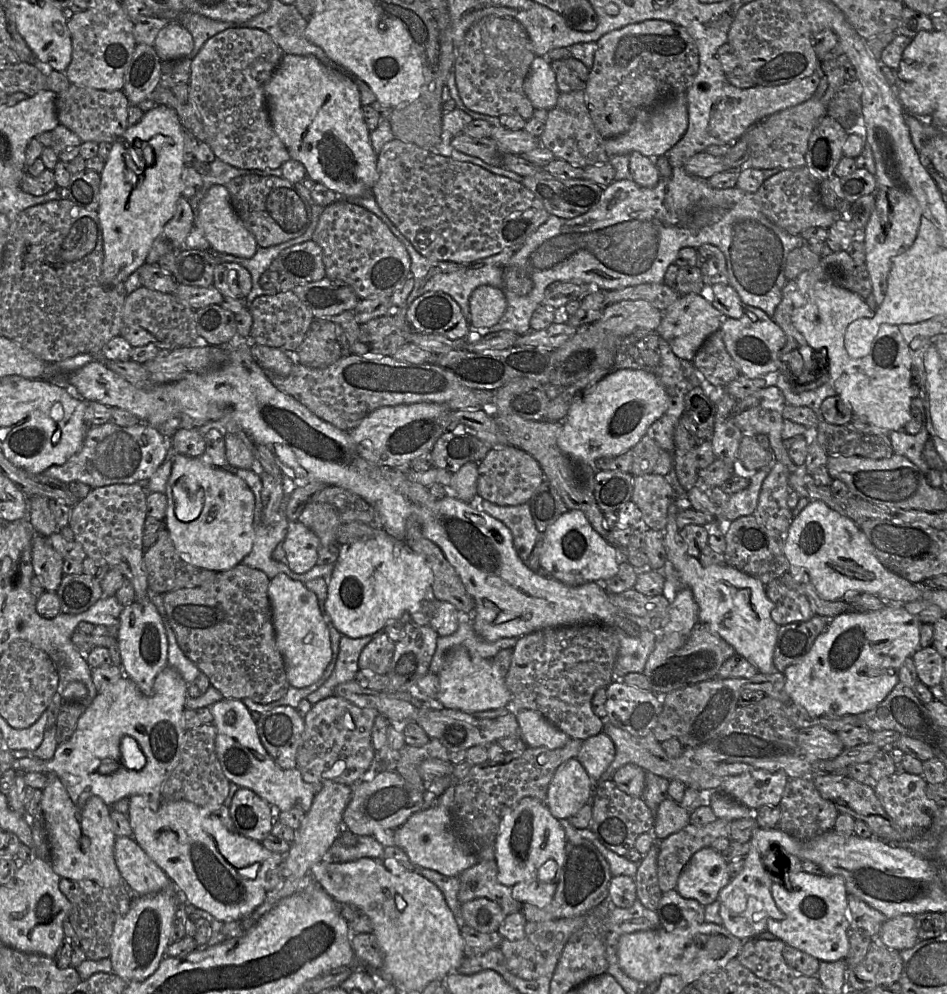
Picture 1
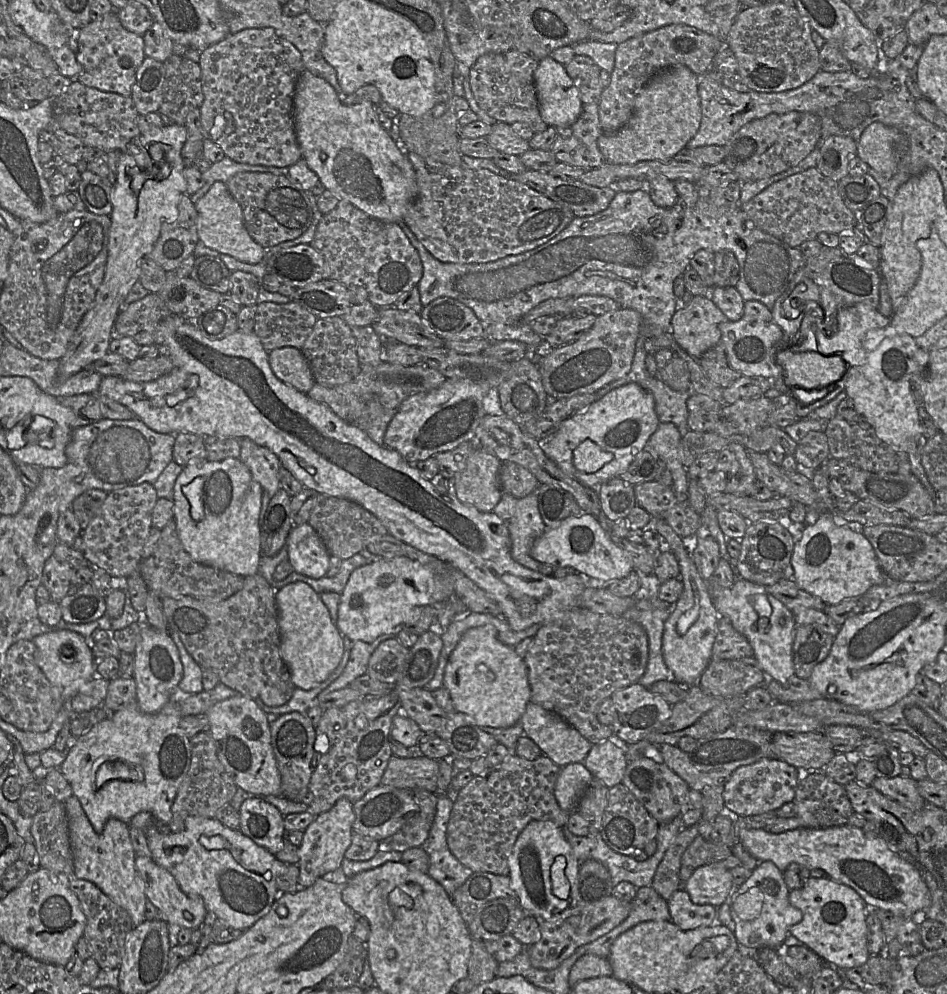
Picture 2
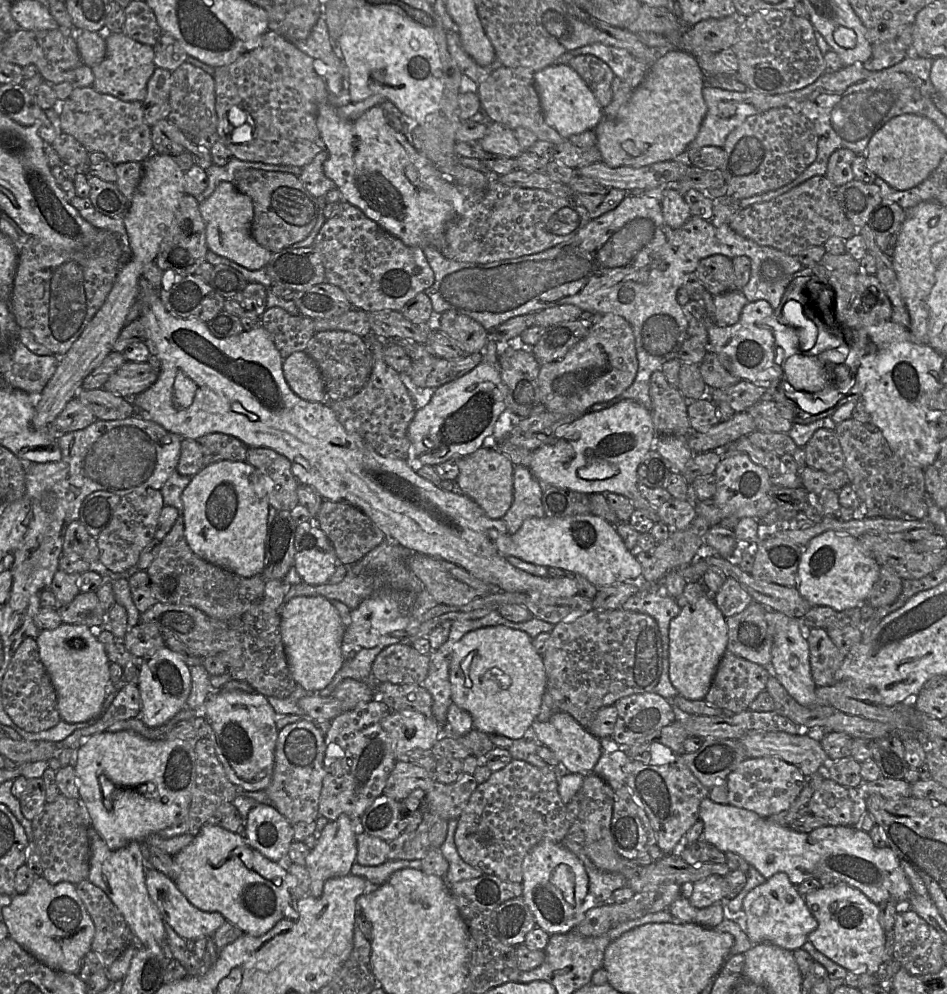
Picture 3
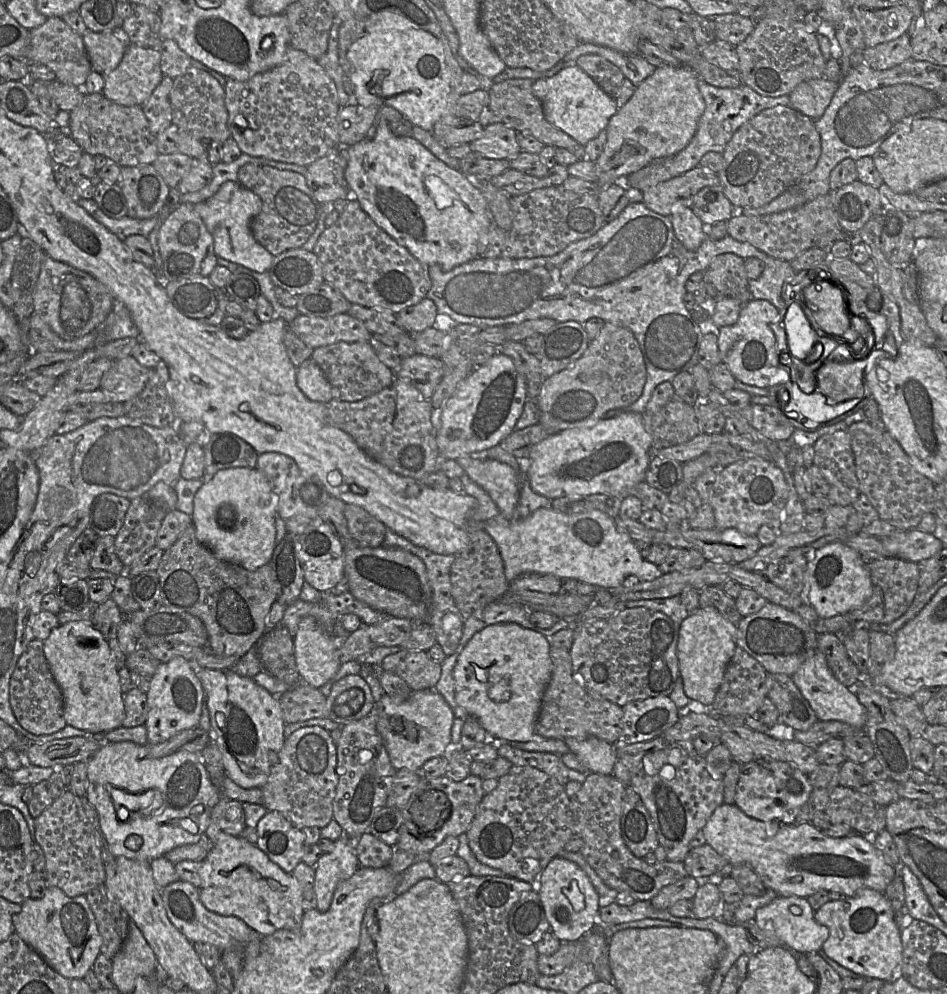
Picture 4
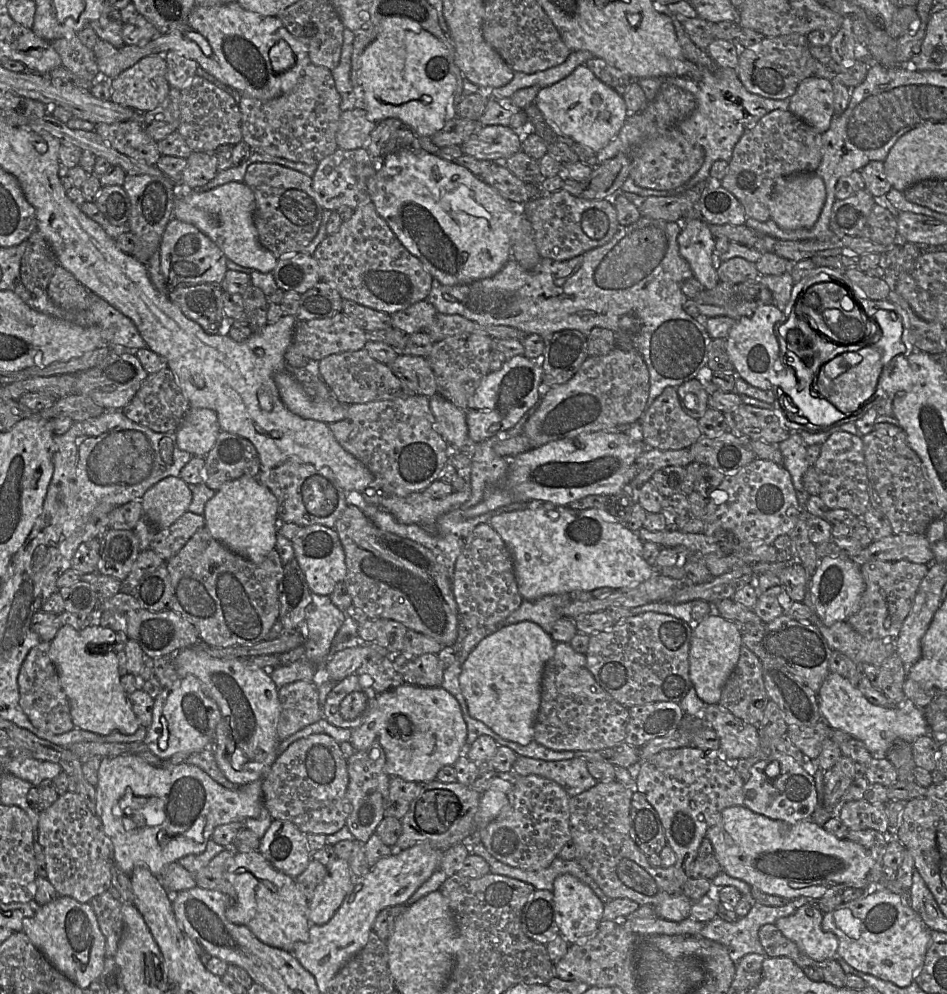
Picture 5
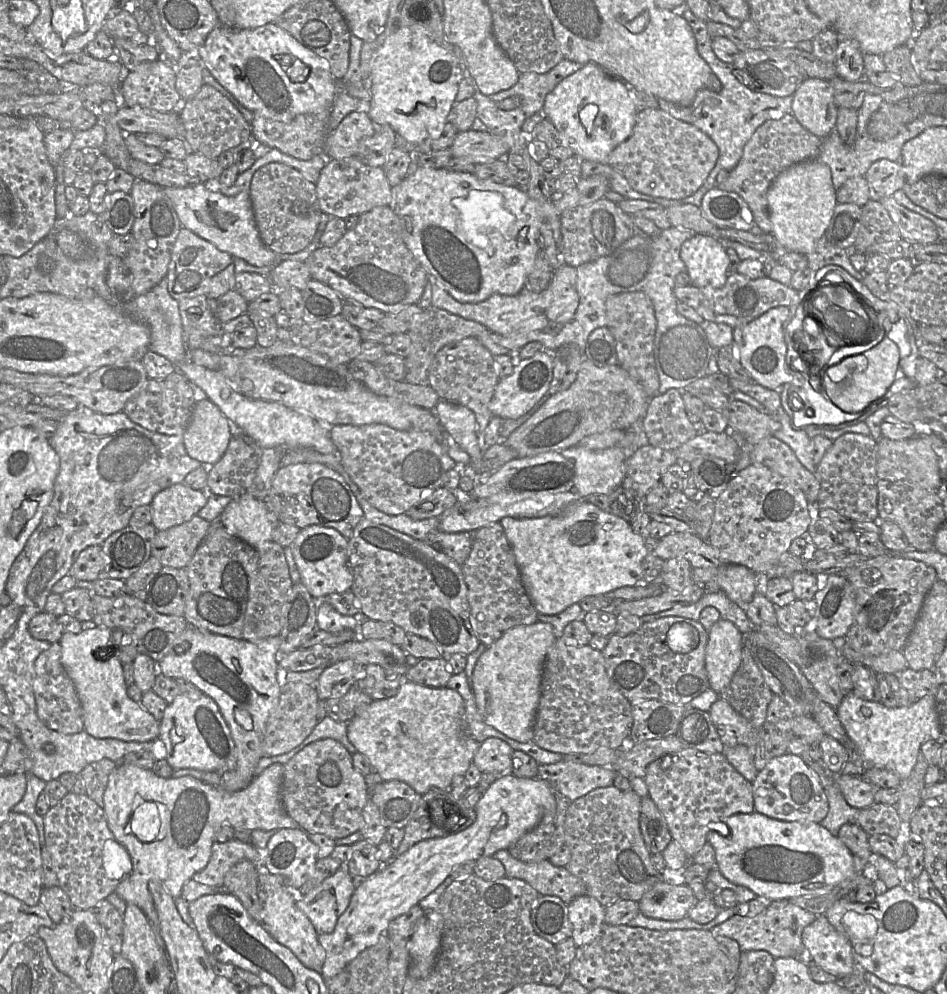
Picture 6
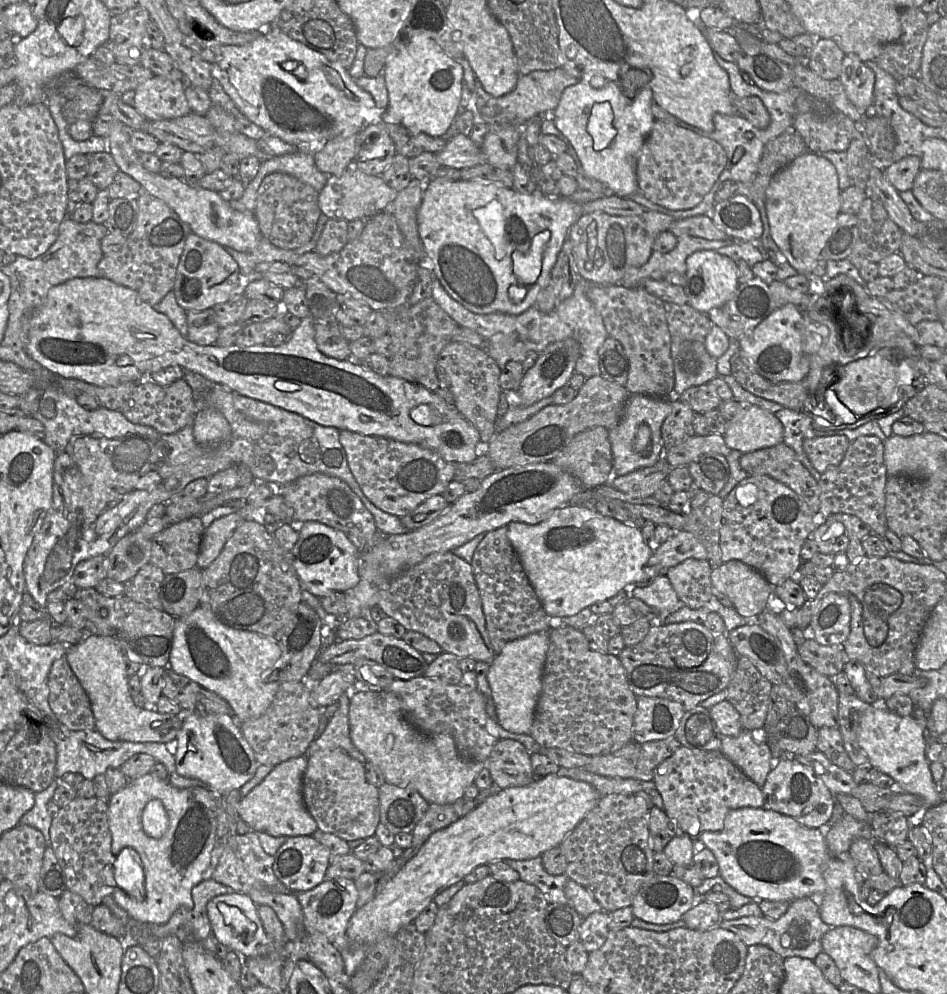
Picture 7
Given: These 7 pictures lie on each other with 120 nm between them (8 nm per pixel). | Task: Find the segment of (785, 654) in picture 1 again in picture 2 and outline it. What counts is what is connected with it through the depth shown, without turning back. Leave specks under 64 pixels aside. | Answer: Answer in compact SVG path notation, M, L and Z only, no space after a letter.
M812 625L797 626L794 631L792 657L795 676L807 680L815 666L828 656L834 638Z

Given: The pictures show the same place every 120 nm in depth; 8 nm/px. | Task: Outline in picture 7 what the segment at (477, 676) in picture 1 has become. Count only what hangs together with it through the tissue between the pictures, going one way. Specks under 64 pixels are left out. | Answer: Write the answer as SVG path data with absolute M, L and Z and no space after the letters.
M550 630L508 642L489 666L487 681L495 703L498 724L516 734L529 734L542 689L542 676Z

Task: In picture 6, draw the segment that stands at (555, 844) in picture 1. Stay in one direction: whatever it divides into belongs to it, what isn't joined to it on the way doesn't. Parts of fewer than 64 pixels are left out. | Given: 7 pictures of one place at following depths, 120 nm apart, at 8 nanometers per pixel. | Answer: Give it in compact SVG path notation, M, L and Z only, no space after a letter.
M580 895L568 904L572 935L577 947L591 943L599 936L605 922L605 907L594 897Z

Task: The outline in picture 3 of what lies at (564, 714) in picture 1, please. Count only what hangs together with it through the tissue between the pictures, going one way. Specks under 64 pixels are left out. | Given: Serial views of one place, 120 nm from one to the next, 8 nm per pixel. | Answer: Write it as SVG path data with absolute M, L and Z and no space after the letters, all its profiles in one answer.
M622 609L591 610L554 625L542 658L547 675L547 691L557 709L571 715L588 730L594 714L600 708L612 706L630 695L654 692L663 672L664 649L658 625L651 616Z

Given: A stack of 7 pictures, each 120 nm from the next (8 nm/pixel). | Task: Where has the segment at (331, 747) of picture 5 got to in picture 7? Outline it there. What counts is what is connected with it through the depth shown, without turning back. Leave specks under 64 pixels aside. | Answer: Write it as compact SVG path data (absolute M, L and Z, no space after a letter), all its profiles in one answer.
M340 748L324 749L308 757L303 775L302 795L306 809L315 819L318 830L331 833L350 842L367 839L375 835L380 823L380 803L378 788L366 780L364 765Z

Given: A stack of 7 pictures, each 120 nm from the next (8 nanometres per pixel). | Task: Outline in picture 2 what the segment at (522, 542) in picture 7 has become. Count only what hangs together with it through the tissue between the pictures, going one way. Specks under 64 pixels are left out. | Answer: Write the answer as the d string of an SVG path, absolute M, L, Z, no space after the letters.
M586 513L568 517L559 526L546 529L534 543L531 556L542 564L553 568L571 567L604 583L625 578L633 570L628 554L611 540L597 517Z

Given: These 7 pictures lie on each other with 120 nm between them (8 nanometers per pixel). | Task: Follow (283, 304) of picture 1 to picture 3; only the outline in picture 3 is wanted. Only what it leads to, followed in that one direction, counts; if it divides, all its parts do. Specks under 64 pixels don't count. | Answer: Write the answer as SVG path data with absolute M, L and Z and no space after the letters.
M267 308L260 317L261 326L269 333L276 349L282 359L287 358L294 352L305 351L309 342L315 335L313 320L301 314L291 315L282 308Z

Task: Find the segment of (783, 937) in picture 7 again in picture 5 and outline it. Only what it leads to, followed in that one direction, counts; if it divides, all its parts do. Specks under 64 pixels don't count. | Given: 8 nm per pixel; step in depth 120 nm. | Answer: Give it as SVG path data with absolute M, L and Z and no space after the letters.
M798 897L792 899L790 903L783 906L769 906L759 902L753 902L753 906L746 916L739 918L735 922L728 922L721 918L714 918L705 924L705 927L700 931L698 937L704 937L726 946L729 951L729 956L735 964L749 953L765 955L765 950L761 945L758 936L760 928L765 924L775 924L779 918L794 914L799 907L807 904L807 901L811 899L813 898Z

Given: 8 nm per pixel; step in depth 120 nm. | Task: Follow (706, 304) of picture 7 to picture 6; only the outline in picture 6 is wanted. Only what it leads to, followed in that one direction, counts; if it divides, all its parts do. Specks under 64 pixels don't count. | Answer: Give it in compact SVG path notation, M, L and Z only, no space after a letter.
M696 234L686 240L680 256L687 267L692 285L721 288L730 273L730 260L725 247L710 235Z

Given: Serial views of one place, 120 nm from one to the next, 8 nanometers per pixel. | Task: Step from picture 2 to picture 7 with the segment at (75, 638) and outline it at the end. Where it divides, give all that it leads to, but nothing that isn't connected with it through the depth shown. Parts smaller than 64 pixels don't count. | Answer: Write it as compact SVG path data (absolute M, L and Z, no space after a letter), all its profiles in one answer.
M86 635L81 642L68 646L65 658L89 697L95 730L103 737L110 741L162 744L175 740L182 726L184 711L177 715L164 715L156 710L137 707L128 687L129 677L123 652L113 640L104 636Z

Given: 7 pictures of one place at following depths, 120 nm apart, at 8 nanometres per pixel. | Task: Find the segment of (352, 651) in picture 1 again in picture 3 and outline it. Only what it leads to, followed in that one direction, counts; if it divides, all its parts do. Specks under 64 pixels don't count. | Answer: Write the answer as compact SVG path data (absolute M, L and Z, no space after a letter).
M389 635L381 638L374 648L360 648L356 650L353 658L345 659L342 668L336 674L332 682L324 689L313 692L312 694L322 697L331 696L336 686L347 678L366 681L371 675L372 665L377 655L387 646L400 643L401 639L399 637Z

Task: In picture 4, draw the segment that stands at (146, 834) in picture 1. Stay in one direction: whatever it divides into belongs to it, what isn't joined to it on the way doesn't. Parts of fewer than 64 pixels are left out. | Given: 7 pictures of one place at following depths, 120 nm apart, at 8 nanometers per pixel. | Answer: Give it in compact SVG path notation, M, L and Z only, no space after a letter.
M219 835L203 861L200 875L199 898L209 911L237 917L259 936L280 929L300 931L306 909L299 883L256 845L240 836Z

